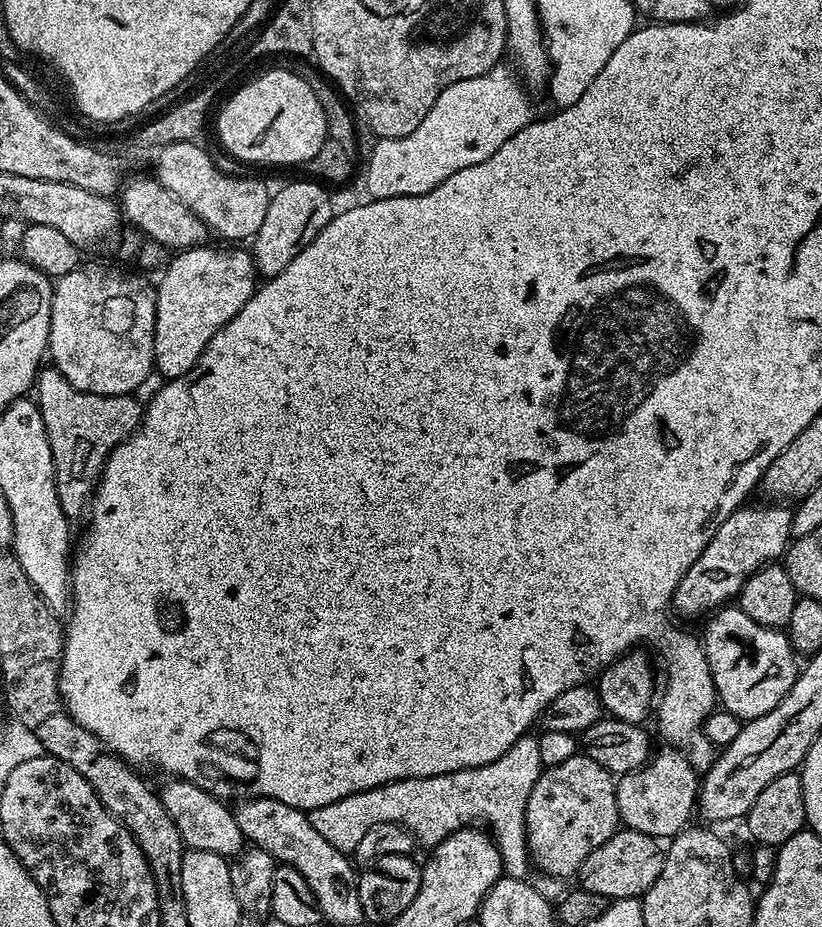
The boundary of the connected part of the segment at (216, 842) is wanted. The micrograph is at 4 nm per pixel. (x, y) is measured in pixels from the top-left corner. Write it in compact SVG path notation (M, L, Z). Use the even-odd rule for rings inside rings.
M168 778L165 781L164 785L159 785L158 795L162 806L166 806L166 814L174 818L174 826L178 826L178 834L182 834L185 849L210 850L210 854L225 858L234 858L244 851L244 835L242 830L238 830L232 808L225 801L219 796L211 796L189 780Z

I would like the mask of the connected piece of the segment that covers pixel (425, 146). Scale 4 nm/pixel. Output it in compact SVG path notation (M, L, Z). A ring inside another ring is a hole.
M497 66L478 78L446 86L438 94L438 102L430 106L430 114L418 122L418 130L406 134L406 138L377 139L364 172L367 195L373 200L385 200L426 194L446 182L450 174L486 162L502 142L525 128L534 116L529 93L522 87L517 73L511 67L504 67Z

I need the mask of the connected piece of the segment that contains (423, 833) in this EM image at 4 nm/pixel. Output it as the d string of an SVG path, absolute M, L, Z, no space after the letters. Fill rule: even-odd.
M529 734L527 736L523 736L522 738L518 738L518 742L514 742L514 746L510 746L510 750L506 750L506 754L502 754L502 758L498 758L486 766L467 768L466 770L458 770L457 772L451 772L450 774L438 774L437 776L431 776L430 778L406 778L405 780L399 780L398 782L383 784L374 790L362 790L358 794L350 794L338 802L330 802L330 806L318 806L314 810L307 812L308 817L310 818L310 826L314 826L314 830L318 830L318 834L322 834L322 838L326 838L326 842L330 842L330 846L334 846L338 850L342 850L345 854L355 853L356 847L358 846L358 841L362 839L362 834L366 834L366 830L370 830L370 826L374 826L378 822L394 822L398 826L402 826L408 832L412 833L417 845L423 846L423 844L425 844L425 849L428 850L439 846L444 839L446 839L450 834L454 834L459 828L483 826L490 833L492 839L496 841L496 848L500 851L502 866L504 867L503 875L513 876L519 880L528 880L530 876L528 871L533 871L534 865L532 862L532 857L528 855L528 835L526 834L526 802L528 801L530 790L534 790L534 782L538 782L540 773L546 764L543 754L540 753L540 744L535 740L534 736L535 735Z

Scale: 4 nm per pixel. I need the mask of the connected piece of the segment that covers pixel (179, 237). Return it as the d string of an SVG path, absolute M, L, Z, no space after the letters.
M140 176L137 180L132 180L129 184L127 181L123 185L118 196L123 217L127 221L129 219L138 231L145 232L148 235L145 237L151 243L159 244L165 250L183 250L207 245L210 233L202 218L198 218L198 214L194 214L182 202L178 202L178 198L174 198L170 190L161 186L159 180L148 176Z

